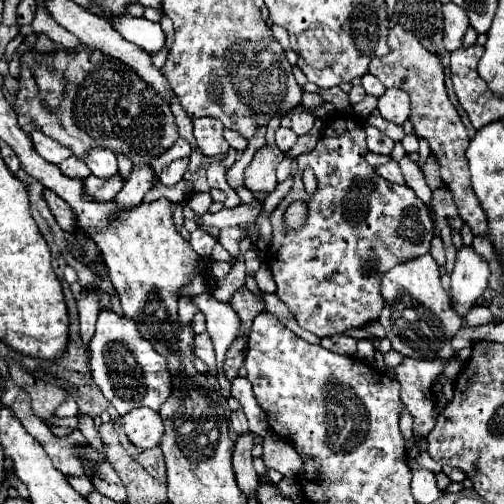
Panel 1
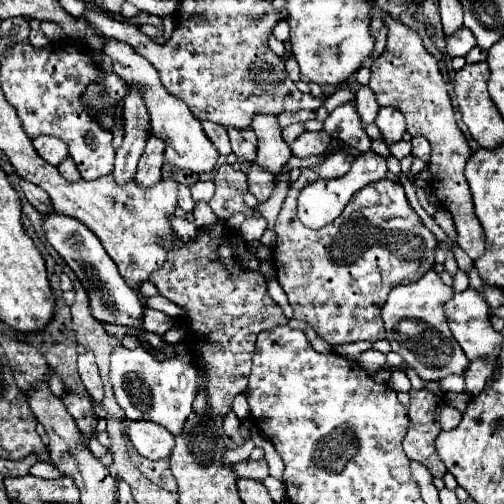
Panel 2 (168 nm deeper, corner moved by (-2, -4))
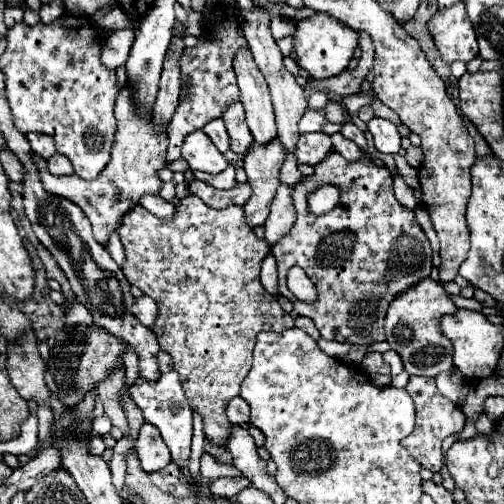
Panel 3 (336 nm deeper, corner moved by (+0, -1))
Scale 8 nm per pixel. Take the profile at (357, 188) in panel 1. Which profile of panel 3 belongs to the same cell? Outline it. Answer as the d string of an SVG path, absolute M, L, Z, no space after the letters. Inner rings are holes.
M331 152L321 164L315 166L315 174L303 178L303 182L293 186L293 202L297 210L295 226L289 234L285 234L277 244L273 244L271 254L277 260L279 270L279 294L293 302L293 308L299 316L307 316L317 326L321 338L347 342L355 346L371 346L373 342L385 340L385 314L389 304L401 292L413 288L421 280L431 274L431 246L415 220L415 212L403 208L393 196L393 178L387 168L375 166L371 160L355 160L347 162L341 154ZM323 184L333 184L343 190L343 212L327 214L327 216L311 216L307 210L307 196L321 188ZM291 266L301 266L305 274L313 280L317 288L317 300L305 304L297 300L287 288L287 270Z

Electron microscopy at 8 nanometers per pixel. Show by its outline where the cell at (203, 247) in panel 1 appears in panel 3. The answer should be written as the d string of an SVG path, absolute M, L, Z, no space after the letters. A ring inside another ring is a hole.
M149 194L149 196L141 196L141 206L143 208L147 208L149 212L153 212L155 216L159 216L159 218L173 218L173 212L175 212L175 206L171 204L171 202L167 202L167 200L163 200L161 196L153 196L153 194Z

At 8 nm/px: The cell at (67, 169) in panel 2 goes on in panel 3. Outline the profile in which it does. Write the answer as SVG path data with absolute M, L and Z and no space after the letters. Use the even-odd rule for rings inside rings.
M55 154L55 156L51 156L47 160L47 170L51 174L55 174L55 176L69 176L69 174L73 174L73 166L71 166L69 158L65 158L61 154Z

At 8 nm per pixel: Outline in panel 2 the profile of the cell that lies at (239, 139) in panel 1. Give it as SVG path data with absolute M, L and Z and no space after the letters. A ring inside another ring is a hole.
M229 129L229 139L231 139L231 147L233 153L241 159L241 161L253 161L257 155L257 143L255 143L255 133L253 129Z

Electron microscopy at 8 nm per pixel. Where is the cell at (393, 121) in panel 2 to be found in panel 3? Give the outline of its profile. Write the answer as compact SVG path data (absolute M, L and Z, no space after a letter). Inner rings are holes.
M373 118L367 124L371 136L373 136L373 144L381 154L397 154L401 148L401 136L397 132L397 126L389 120L383 118Z

